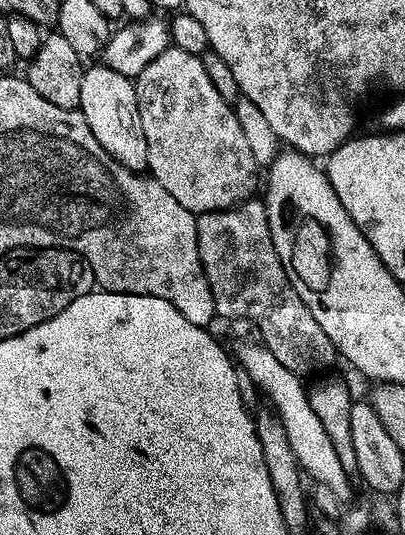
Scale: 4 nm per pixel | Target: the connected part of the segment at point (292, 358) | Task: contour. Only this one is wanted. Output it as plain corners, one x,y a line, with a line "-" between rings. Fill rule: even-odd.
248,199
223,211
202,212
197,218
197,248
217,315
230,321
250,319
262,331
262,344
296,375
319,375
339,356
334,342
320,328
291,285
271,240
264,202

